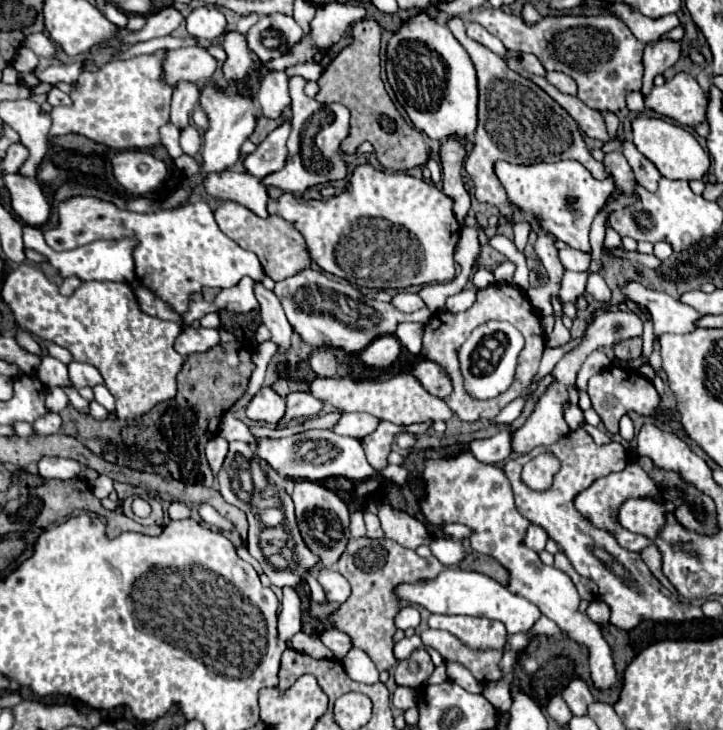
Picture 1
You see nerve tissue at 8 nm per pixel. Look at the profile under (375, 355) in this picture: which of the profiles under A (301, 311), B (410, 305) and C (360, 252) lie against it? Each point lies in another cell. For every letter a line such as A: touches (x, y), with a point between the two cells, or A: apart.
A: touches (374, 340)
B: apart
C: apart

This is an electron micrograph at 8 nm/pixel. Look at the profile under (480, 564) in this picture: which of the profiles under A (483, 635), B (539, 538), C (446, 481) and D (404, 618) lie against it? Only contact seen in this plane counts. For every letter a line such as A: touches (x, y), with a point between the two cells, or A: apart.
A: apart
B: apart
C: touches (498, 562)
D: apart

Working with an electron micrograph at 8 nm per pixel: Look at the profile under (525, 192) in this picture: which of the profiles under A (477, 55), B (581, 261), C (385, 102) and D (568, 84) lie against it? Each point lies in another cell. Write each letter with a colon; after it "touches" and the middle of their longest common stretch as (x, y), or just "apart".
A: touches (535, 164)
B: touches (579, 250)
C: apart
D: apart

